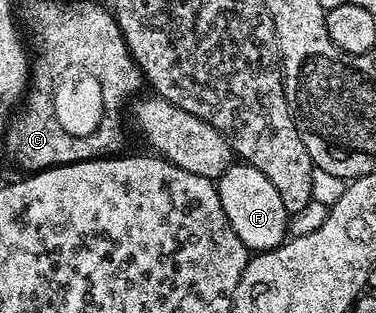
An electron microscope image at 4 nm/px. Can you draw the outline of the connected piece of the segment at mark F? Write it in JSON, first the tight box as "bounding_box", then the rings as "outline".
{"bounding_box":[216,161,291,253],"outline":[[[244,161],[234,162],[232,167],[216,180],[219,201],[223,205],[223,213],[227,213],[227,221],[231,221],[231,229],[248,247],[250,252],[260,253],[272,251],[281,246],[287,238],[291,212],[283,205],[283,197],[275,190],[275,185],[263,177],[259,169],[250,167]]]}

